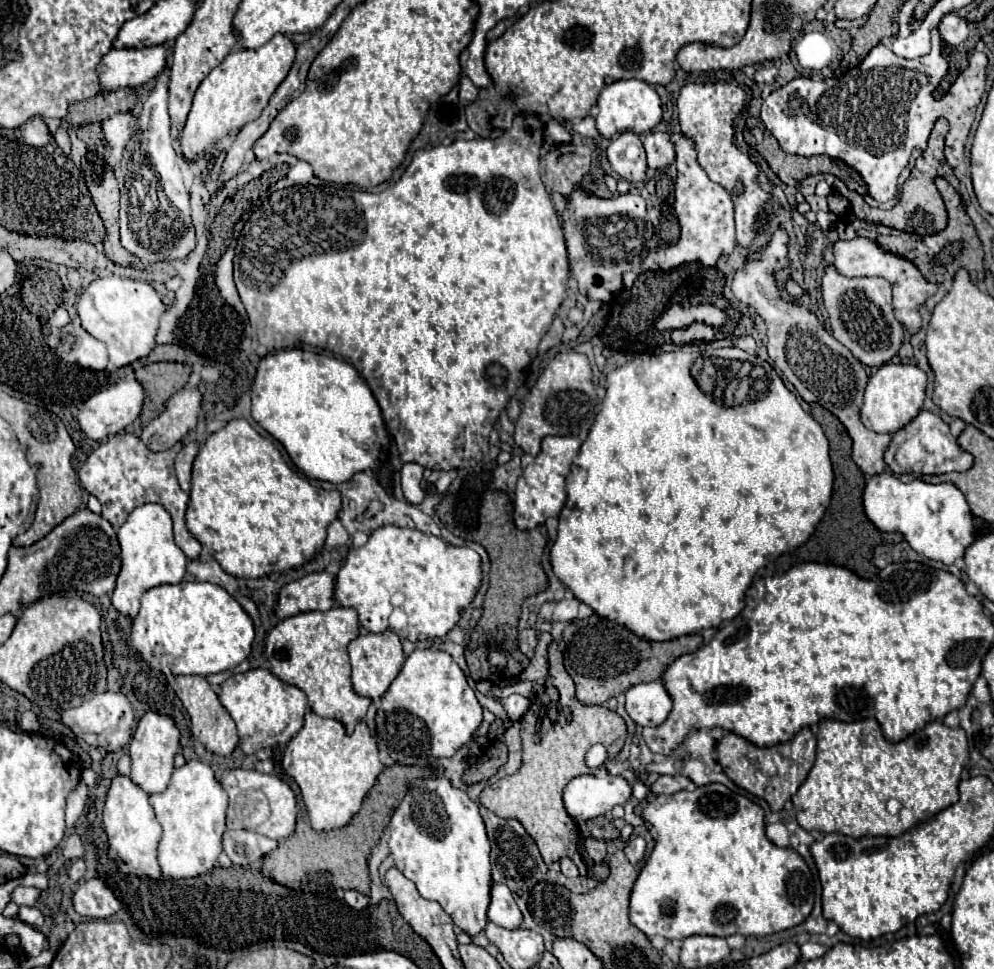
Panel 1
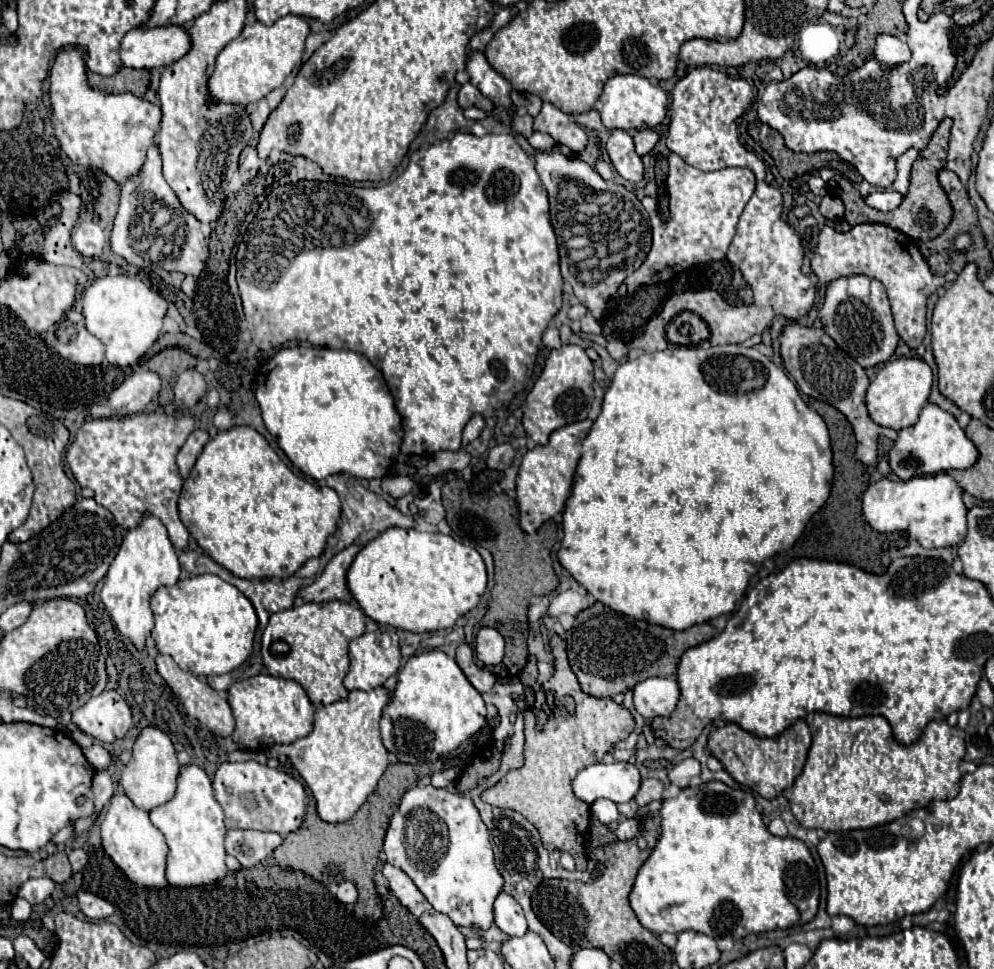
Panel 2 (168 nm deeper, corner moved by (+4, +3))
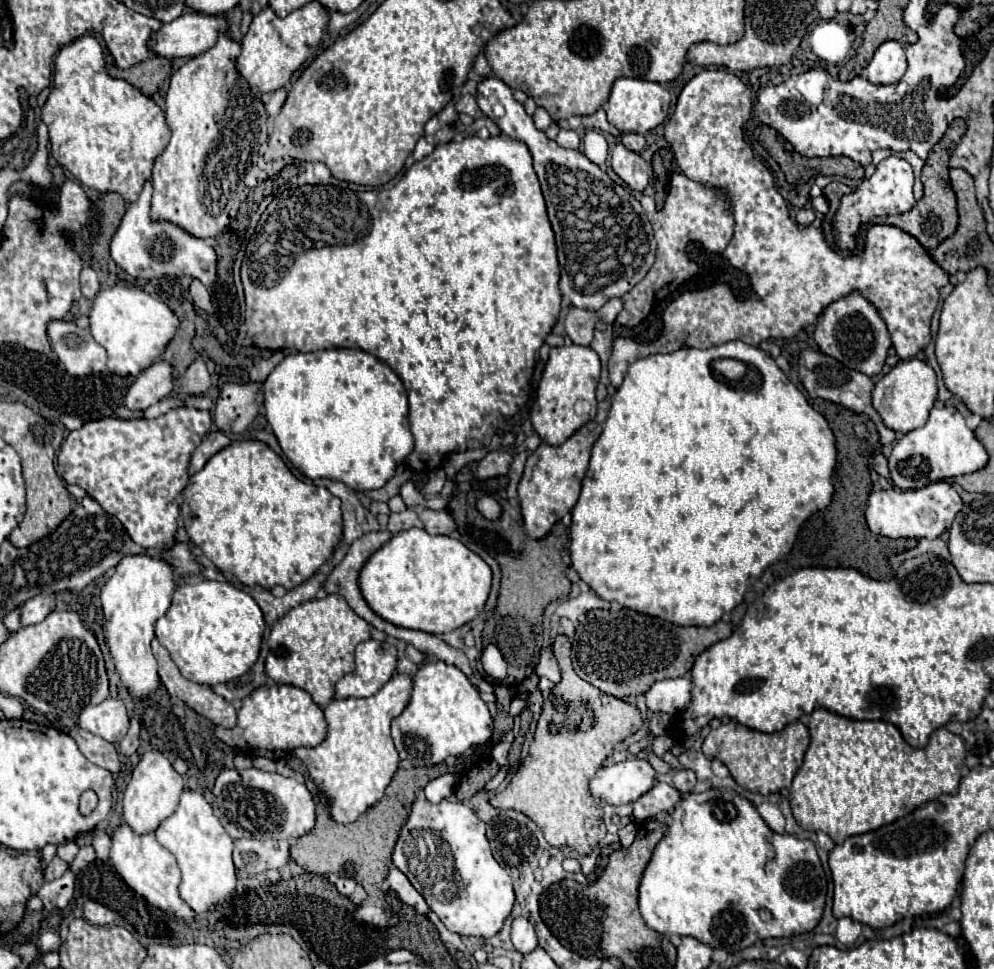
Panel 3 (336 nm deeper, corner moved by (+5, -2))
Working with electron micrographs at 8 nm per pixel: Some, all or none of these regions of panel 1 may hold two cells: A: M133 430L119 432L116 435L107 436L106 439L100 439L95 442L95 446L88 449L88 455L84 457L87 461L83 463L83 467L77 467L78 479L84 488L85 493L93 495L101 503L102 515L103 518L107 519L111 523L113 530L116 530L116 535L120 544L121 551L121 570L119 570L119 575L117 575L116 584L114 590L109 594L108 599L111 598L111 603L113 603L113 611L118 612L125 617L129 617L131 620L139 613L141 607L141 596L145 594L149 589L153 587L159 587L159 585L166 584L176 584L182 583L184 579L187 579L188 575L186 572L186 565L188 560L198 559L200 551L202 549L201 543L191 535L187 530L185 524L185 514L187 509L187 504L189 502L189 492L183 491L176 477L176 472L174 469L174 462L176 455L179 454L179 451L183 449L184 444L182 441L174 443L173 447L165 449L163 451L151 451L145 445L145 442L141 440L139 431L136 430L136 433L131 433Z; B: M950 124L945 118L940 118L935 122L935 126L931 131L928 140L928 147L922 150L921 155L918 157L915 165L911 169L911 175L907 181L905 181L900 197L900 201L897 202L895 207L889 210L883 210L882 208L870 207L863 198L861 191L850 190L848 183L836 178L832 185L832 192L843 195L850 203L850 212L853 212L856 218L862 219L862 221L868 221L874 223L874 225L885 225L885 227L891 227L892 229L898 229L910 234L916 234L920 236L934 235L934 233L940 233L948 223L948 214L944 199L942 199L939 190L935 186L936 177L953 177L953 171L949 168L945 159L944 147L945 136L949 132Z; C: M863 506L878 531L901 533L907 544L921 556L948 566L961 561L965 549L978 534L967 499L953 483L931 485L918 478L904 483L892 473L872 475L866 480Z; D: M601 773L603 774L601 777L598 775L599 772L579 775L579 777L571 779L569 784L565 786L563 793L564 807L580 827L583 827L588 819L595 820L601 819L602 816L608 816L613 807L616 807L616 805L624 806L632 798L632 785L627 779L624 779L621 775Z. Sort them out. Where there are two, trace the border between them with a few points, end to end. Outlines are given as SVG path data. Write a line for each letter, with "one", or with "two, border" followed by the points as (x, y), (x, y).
A: two, border (117, 531), (137, 506), (146, 502), (157, 502), (170, 516), (174, 543), (188, 559)
B: one
C: one
D: one

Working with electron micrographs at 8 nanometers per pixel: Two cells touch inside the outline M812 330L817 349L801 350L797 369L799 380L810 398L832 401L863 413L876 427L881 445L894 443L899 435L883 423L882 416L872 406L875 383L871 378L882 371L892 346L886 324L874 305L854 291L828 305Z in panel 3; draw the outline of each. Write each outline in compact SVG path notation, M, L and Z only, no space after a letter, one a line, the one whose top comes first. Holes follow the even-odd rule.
M856 291L828 305L812 330L819 351L833 357L846 368L855 369L871 378L882 371L892 346L890 334L882 317L874 305Z
M808 348L801 350L799 357L799 367L797 369L799 380L810 398L821 398L832 401L857 413L863 413L873 422L883 446L892 444L898 439L899 435L883 423L882 416L872 406L872 392L875 383L873 383L871 377L855 371L855 369L846 368L845 365L836 361L833 357L822 353L819 349Z

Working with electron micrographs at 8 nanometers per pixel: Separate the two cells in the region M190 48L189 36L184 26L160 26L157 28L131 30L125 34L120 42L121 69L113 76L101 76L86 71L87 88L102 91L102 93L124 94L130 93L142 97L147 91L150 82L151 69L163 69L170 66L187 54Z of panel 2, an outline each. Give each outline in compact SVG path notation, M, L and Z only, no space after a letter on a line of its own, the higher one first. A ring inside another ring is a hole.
M184 26L131 30L120 42L120 62L136 70L163 69L187 54L189 36Z
M121 67L113 76L101 76L86 71L87 88L102 91L102 93L124 94L130 93L142 97L150 82L150 70L136 70Z

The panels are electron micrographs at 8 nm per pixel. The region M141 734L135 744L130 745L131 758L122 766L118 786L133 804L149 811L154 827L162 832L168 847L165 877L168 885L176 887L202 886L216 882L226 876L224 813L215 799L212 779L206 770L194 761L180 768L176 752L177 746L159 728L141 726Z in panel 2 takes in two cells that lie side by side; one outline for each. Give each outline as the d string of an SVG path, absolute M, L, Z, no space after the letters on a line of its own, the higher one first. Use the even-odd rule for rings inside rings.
M151 725L141 726L141 734L137 736L135 744L130 745L131 758L128 764L122 766L123 774L121 780L116 780L118 786L126 796L129 796L133 804L145 811L165 804L173 798L177 789L177 777L180 772L180 764L177 759L177 746L174 745L172 739L159 728Z
M194 761L180 768L173 798L149 811L154 827L162 832L168 847L165 877L176 887L202 886L226 876L224 813L215 799L212 779Z

